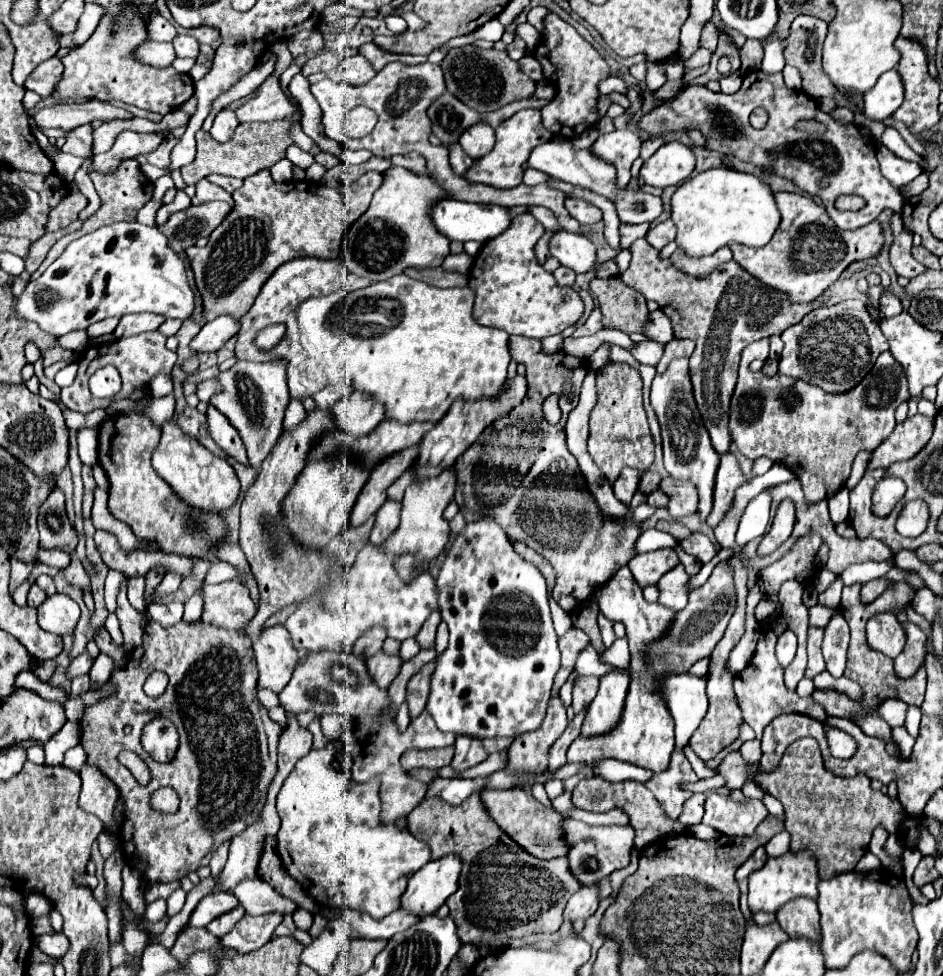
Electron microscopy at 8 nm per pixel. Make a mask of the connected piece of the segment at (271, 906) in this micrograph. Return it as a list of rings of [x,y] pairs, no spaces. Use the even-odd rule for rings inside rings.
[[[244,880],[232,890],[240,904],[246,908],[246,914],[258,916],[268,912],[280,912],[280,914],[292,914],[298,906],[296,902],[288,900],[286,896],[280,896],[268,882],[264,880]]]

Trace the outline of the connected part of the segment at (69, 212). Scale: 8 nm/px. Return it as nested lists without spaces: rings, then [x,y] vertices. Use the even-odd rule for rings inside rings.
[[[76,192],[76,194],[68,194],[56,208],[52,208],[52,212],[48,214],[48,224],[46,224],[46,232],[56,232],[60,228],[66,228],[70,222],[78,220],[80,210],[86,206],[86,198]]]

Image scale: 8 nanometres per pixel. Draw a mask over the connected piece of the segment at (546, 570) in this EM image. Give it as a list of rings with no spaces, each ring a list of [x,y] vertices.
[[[528,550],[528,560],[546,576],[546,582],[548,582],[548,588],[552,588],[554,586],[554,578],[556,578],[556,574],[554,574],[554,570],[552,570],[552,566],[550,566],[550,562],[548,560],[544,560],[536,550]]]

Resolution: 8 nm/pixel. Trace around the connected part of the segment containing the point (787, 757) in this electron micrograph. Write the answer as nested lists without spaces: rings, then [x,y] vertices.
[[[800,738],[788,746],[778,768],[770,774],[760,774],[758,766],[748,766],[738,750],[726,754],[716,768],[716,774],[726,780],[726,788],[742,788],[746,774],[752,770],[754,782],[778,798],[786,810],[786,830],[792,836],[792,852],[810,850],[818,860],[818,874],[822,880],[840,872],[852,872],[856,862],[866,854],[872,830],[880,824],[890,834],[898,832],[900,820],[906,820],[902,804],[884,792],[870,788],[870,778],[858,774],[854,778],[840,778],[830,774],[820,756],[820,748],[812,738]]]

